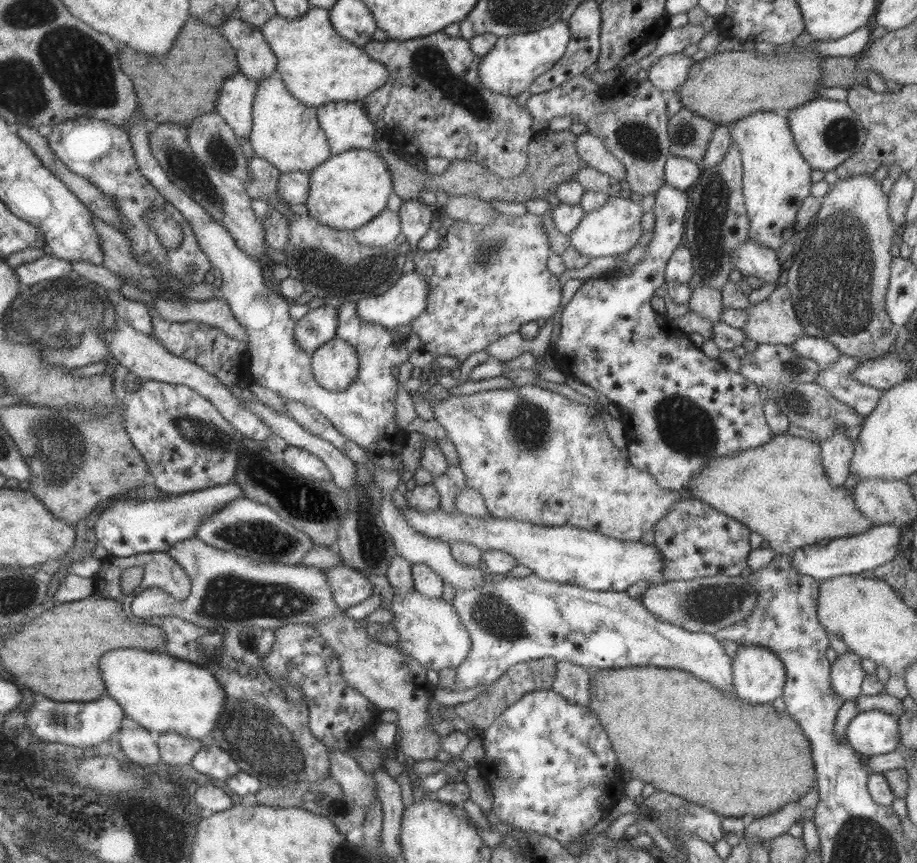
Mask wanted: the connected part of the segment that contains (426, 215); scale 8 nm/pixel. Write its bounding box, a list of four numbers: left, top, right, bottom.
[396,199,433,259]

